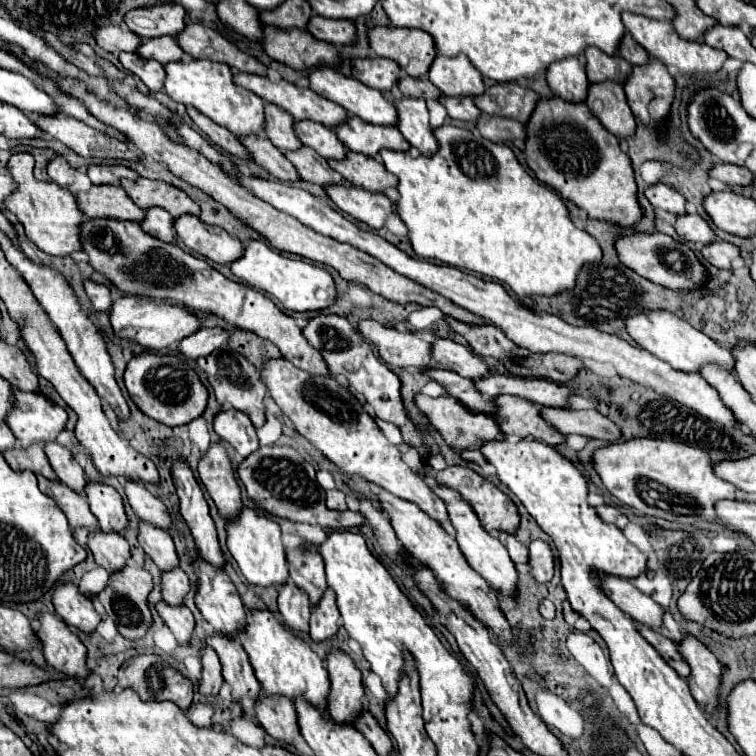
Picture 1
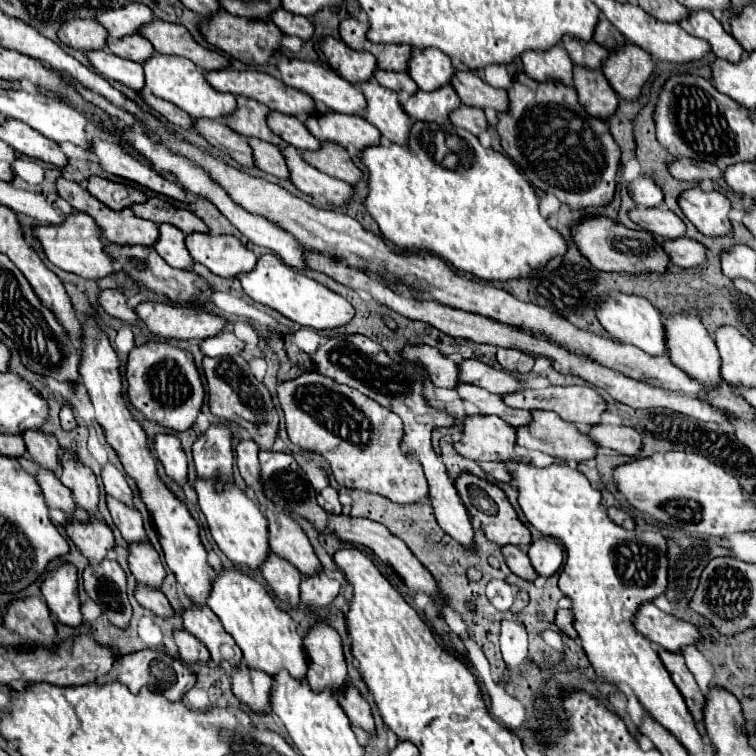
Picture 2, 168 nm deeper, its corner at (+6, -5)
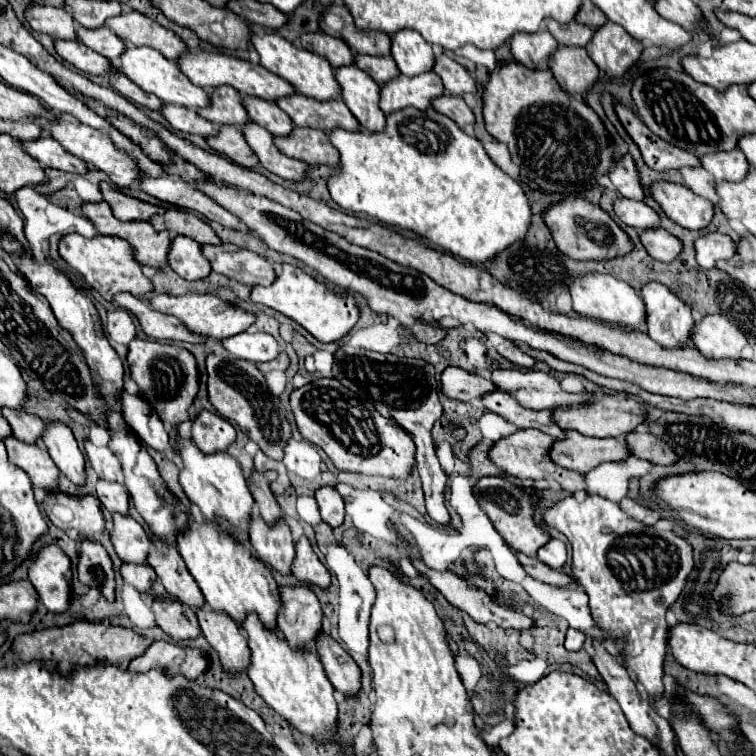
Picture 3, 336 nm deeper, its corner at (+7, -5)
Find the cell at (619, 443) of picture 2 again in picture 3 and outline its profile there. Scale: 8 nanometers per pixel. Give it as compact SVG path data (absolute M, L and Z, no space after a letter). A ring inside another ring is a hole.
M632 431L624 439L628 441L628 445L632 445L632 453L640 459L646 459L646 461L658 463L658 465L674 465L678 461L676 453L662 439L650 435L650 433Z

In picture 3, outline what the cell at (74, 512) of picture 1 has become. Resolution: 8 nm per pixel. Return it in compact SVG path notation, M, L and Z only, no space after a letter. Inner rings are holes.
M6 437L4 445L6 445L6 451L8 451L10 463L24 469L34 485L38 485L42 489L56 489L58 487L60 471L52 463L46 449L18 441L14 437Z

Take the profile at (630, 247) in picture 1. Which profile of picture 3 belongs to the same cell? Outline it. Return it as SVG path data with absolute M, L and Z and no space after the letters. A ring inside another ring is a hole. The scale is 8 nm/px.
M564 199L552 203L544 209L544 223L552 233L556 247L578 261L596 261L596 259L614 259L616 255L626 255L632 249L628 235L612 221L612 217L602 211L598 205L586 199Z

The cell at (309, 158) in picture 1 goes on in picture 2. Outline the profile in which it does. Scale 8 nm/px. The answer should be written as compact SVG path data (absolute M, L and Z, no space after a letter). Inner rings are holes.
M249 139L249 145L255 151L255 163L257 163L257 167L261 171L271 173L271 175L275 175L279 179L291 179L287 161L285 161L285 157L283 157L283 153L281 153L281 149L277 145L265 143L261 139Z

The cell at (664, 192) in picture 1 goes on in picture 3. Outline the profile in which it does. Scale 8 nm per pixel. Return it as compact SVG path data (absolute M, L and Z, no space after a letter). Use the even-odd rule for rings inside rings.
M622 155L614 163L614 167L610 169L608 177L610 177L610 181L616 187L616 191L622 197L634 199L634 201L642 201L644 199L644 191L642 191L640 181L638 181L638 171L636 171L636 165L634 165L630 155Z

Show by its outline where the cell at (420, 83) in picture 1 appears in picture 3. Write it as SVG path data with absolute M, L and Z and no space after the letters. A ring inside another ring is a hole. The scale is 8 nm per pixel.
M354 53L354 65L366 71L376 83L386 83L390 77L396 77L400 73L392 57L374 57L374 55Z

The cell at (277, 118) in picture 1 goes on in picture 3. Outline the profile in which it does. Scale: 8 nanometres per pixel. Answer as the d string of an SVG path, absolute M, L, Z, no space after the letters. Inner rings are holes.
M228 85L214 87L210 93L210 105L196 109L196 113L214 125L234 125L240 129L240 125L248 123L242 107L242 95Z

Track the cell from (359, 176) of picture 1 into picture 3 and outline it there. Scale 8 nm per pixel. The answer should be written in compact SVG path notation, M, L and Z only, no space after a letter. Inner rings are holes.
M294 127L286 137L274 137L274 145L292 159L304 161L308 165L322 163L322 165L338 165L340 155L336 147L332 147L328 133L320 129L308 127Z

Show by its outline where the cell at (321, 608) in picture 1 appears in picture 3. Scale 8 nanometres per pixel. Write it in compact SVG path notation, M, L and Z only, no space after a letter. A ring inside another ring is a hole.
M304 535L296 541L292 575L298 581L306 581L306 583L312 583L312 585L318 585L318 587L328 587L330 585L330 571L320 563L316 553L312 551L310 541Z

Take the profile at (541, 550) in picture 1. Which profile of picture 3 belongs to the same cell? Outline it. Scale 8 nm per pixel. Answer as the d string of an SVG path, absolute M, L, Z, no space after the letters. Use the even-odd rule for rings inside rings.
M552 539L546 547L540 547L538 551L538 559L544 561L548 567L552 569L562 569L564 563L568 561L568 553L566 553L566 545L558 539Z

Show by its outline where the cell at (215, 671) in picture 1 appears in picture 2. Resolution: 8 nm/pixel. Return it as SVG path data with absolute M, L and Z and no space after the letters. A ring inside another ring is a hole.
M175 631L175 643L185 665L209 665L209 651L205 651L205 645L187 631Z

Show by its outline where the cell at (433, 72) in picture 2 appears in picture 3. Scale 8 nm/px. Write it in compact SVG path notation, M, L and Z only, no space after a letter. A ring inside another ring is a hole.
M412 29L392 33L392 49L390 55L396 61L396 67L404 75L420 75L432 69L434 53L432 45L422 39L420 33Z

